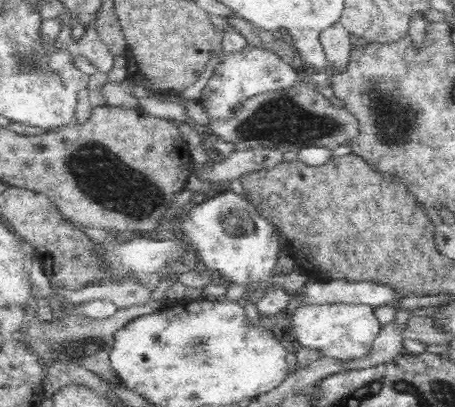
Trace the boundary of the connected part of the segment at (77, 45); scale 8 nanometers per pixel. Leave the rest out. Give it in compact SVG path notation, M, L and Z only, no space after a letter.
M92 23L86 26L86 31L79 40L66 41L66 37L60 33L57 35L60 45L66 45L66 49L72 53L72 57L83 55L97 71L108 73L114 65L114 55L108 49L106 43L101 40L100 34L92 28Z

